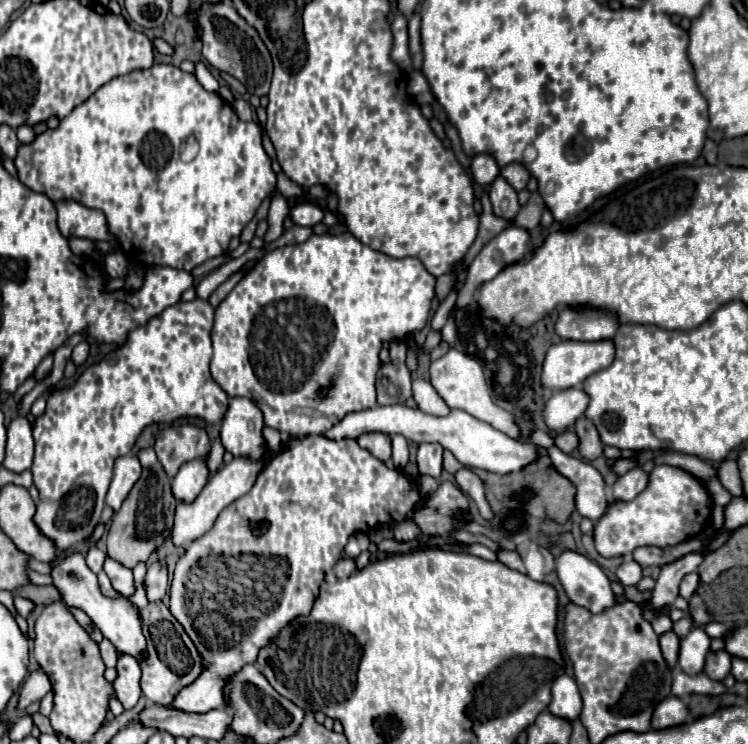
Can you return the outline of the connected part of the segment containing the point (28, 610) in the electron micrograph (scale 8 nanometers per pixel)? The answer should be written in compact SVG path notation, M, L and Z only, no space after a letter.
M14 596L14 608L16 608L16 612L22 616L22 618L28 618L30 614L32 614L32 610L36 608L36 604L32 602L32 600L28 600L28 598L22 598L22 596Z

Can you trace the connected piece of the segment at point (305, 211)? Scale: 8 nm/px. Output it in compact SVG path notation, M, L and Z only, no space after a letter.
M302 202L290 210L290 218L298 226L310 226L312 228L314 224L318 224L322 220L322 216L324 216L322 208L316 204L310 204L310 202Z

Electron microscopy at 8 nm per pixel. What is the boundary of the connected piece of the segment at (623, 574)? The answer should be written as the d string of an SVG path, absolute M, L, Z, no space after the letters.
M624 562L618 566L616 576L624 586L636 586L642 580L642 566L638 562Z

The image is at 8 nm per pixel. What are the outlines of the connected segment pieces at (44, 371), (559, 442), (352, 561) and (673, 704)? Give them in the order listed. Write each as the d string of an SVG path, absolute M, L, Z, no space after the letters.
M53 353L49 354L47 357L45 357L38 368L36 369L36 372L34 373L34 377L37 382L42 381L51 371L53 366Z
M564 430L564 432L556 434L554 440L556 440L556 446L558 446L560 450L568 452L568 454L578 448L578 436L576 436L574 430Z
M350 556L340 558L338 564L334 566L334 570L336 570L336 576L338 576L338 578L350 576L350 574L356 570L356 558L350 558Z
M668 696L656 706L652 716L652 728L670 728L676 724L684 724L690 720L688 706L678 696Z

